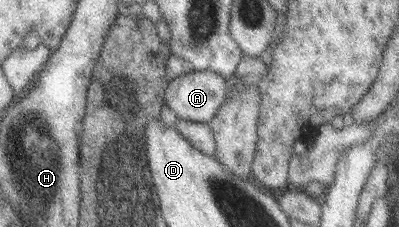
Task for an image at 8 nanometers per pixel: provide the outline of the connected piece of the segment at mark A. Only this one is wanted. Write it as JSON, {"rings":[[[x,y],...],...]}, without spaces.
{"rings":[[[186,70],[169,80],[163,93],[162,102],[179,119],[197,123],[208,123],[226,97],[226,78],[207,71]]]}

